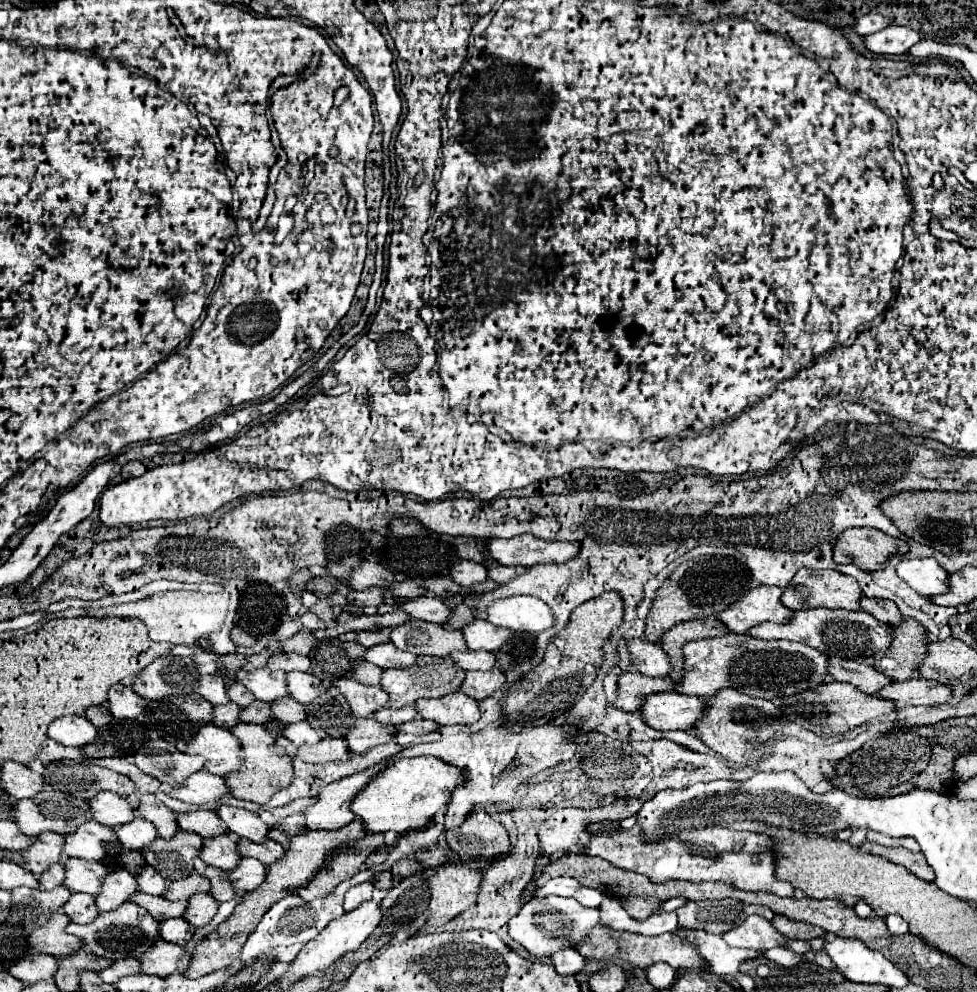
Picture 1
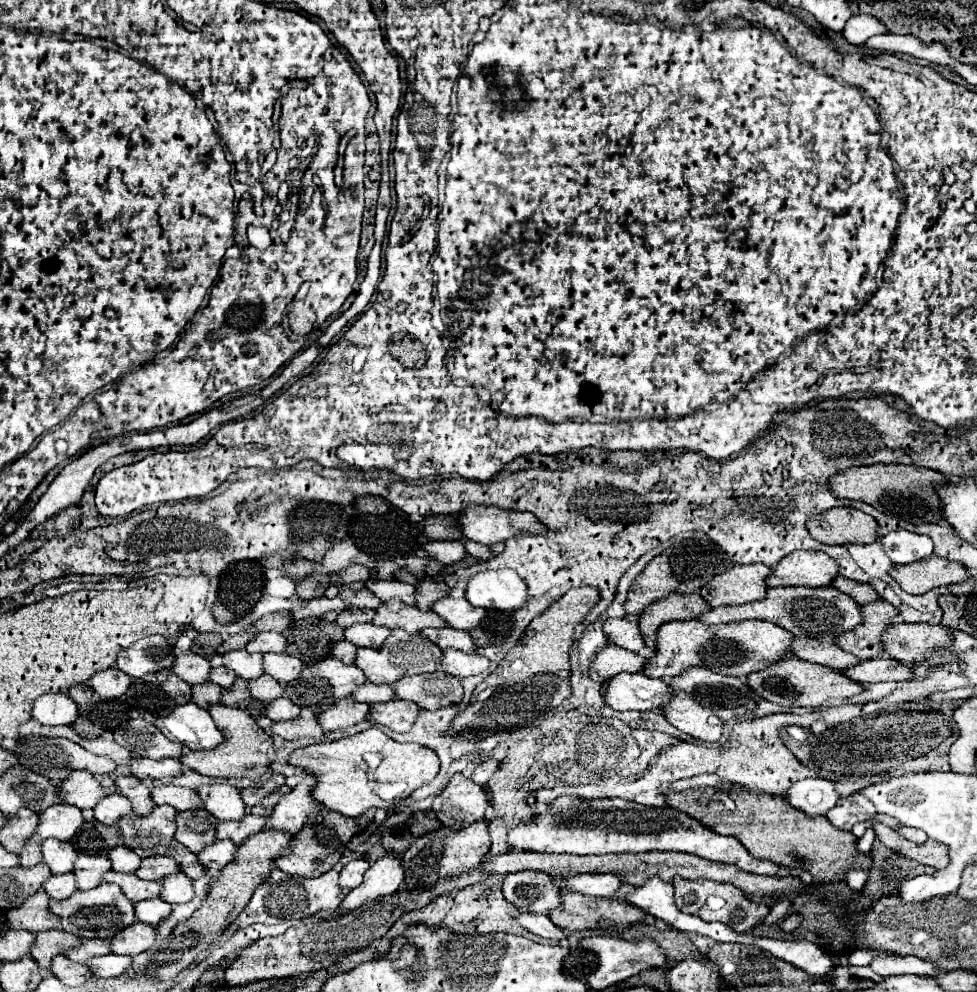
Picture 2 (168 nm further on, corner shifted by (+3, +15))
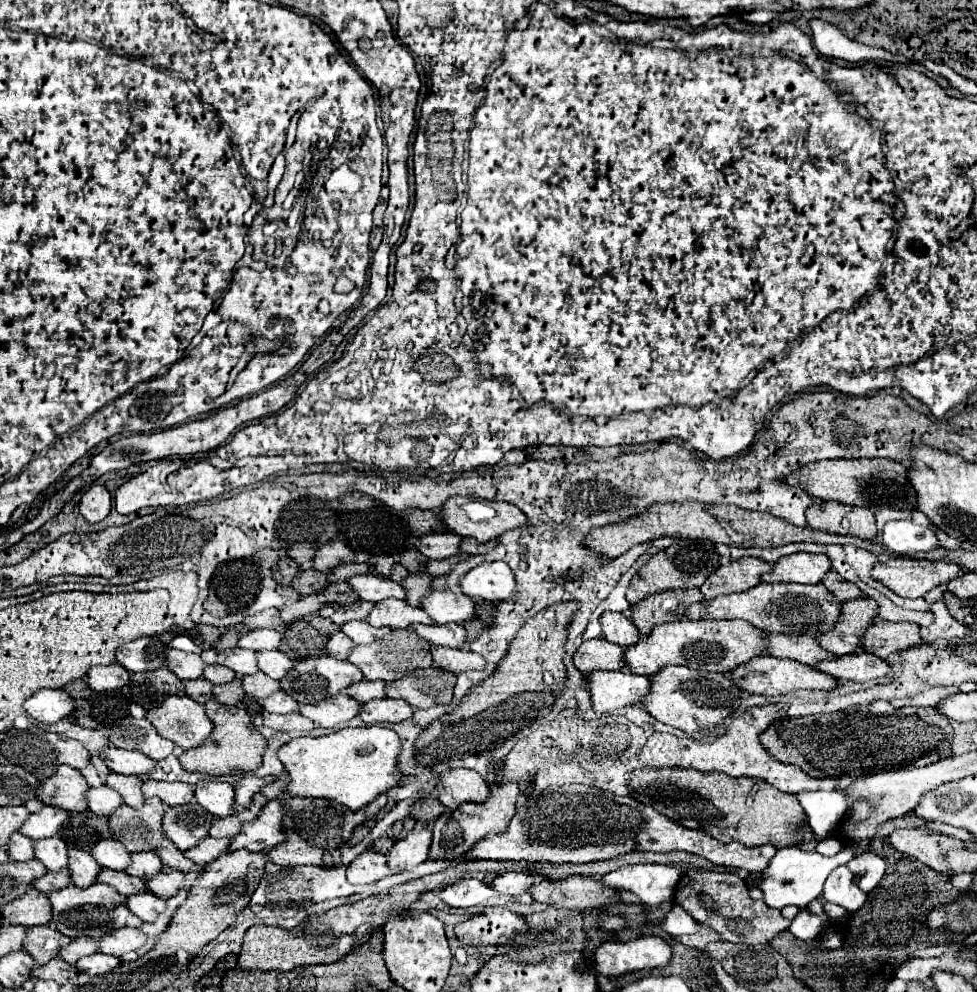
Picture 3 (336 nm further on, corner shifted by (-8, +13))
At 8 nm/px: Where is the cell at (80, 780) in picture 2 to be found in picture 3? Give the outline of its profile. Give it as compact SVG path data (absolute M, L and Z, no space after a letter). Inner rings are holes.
M57 766L55 774L45 778L37 788L37 800L47 806L57 806L67 812L87 810L85 790L87 782L83 774L71 766Z

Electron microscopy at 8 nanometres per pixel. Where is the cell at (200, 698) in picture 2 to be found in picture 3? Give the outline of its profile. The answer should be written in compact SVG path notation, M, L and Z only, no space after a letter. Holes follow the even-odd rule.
M197 678L197 680L183 680L185 684L185 692L189 698L193 698L199 704L205 704L207 700L213 698L213 684L205 678Z

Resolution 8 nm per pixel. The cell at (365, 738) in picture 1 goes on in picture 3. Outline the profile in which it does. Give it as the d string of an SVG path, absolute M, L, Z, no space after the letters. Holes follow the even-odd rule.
M337 694L331 696L319 704L301 704L299 706L299 714L303 714L305 718L313 720L317 726L329 728L335 726L337 722L347 722L351 718L355 718L361 710L361 704L345 694Z

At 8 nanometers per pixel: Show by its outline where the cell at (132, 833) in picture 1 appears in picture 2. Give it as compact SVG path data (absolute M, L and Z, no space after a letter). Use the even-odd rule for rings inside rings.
M110 792L94 808L94 818L106 826L116 826L118 820L126 814L132 814L132 802L116 792Z

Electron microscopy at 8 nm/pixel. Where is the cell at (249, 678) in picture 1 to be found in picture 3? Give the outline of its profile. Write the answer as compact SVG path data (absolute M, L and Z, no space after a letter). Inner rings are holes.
M231 648L231 650L217 652L217 664L223 664L223 666L231 668L239 676L259 672L255 652L253 650L243 650L243 648Z

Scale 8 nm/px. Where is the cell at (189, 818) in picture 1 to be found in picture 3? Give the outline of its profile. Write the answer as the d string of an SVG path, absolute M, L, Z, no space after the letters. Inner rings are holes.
M145 778L141 792L145 794L145 798L151 796L161 798L167 806L181 806L193 800L193 786L183 782L161 782L153 778Z

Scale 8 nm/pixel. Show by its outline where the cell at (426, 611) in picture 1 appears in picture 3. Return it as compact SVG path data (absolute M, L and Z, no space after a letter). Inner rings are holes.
M375 574L365 576L353 576L347 580L347 584L353 588L353 592L367 602L381 602L387 598L405 598L405 590L391 582L389 578L379 578Z

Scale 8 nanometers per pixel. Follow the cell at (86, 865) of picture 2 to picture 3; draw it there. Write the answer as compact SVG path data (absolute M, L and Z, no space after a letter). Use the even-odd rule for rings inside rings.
M71 848L69 850L69 874L71 874L71 882L79 888L87 888L95 882L97 872L101 870L101 866L91 858L89 852L79 850L79 848Z

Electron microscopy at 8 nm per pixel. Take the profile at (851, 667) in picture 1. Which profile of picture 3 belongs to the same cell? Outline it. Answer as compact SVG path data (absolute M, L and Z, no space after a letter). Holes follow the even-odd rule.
M765 634L765 640L767 640L767 652L771 656L797 660L797 662L807 664L807 666L815 666L817 662L827 658L823 648L811 636Z

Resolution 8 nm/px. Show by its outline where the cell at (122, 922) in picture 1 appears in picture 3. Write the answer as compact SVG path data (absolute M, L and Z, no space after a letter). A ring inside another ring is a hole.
M69 884L67 888L53 890L47 894L53 910L51 926L55 926L63 936L77 938L77 936L91 936L91 938L101 938L109 930L117 930L127 926L127 918L131 916L125 898L119 896L111 886L105 884L91 884L89 888L77 888Z

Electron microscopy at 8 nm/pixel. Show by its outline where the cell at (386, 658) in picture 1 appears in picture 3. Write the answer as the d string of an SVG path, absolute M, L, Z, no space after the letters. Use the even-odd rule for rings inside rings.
M351 620L341 626L341 632L345 632L345 636L349 636L355 644L371 644L373 640L387 636L391 630L389 628L373 628L365 620Z

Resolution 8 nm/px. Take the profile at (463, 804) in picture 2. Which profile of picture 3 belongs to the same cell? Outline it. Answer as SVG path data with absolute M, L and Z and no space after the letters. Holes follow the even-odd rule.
M449 768L437 778L437 794L439 802L455 810L461 802L485 802L489 794L487 782L479 772L469 768Z

